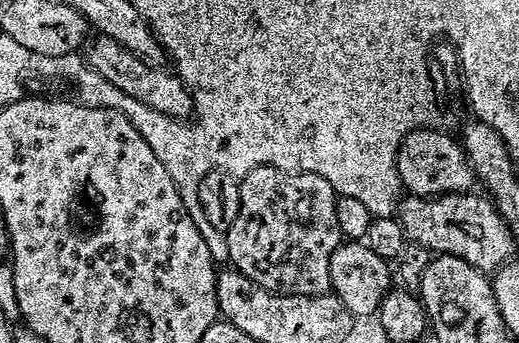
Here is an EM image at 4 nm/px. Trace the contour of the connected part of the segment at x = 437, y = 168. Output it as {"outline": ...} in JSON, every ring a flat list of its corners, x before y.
{"outline":[[436,128,410,130,396,152,396,171,402,189,416,198,434,198,440,194,461,194,472,189,477,179,458,137,450,138]]}

